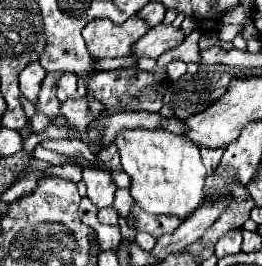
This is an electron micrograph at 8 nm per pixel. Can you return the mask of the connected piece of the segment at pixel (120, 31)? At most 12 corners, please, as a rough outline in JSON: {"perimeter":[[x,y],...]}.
{"perimeter":[[94,19],[82,37],[94,59],[126,57],[150,27]]}

